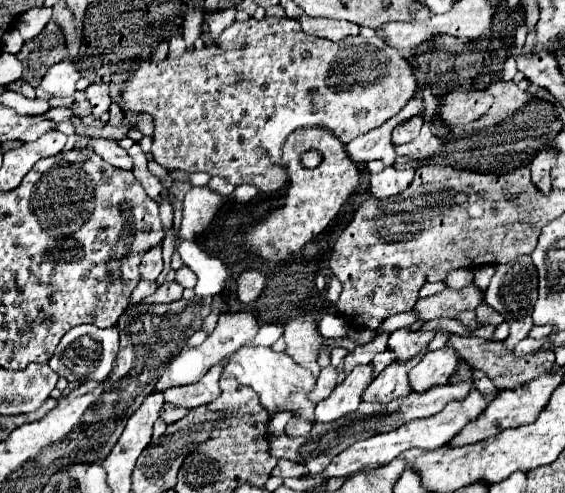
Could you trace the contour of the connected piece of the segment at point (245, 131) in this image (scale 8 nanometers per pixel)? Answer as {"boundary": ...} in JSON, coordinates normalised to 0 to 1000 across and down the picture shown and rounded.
{"boundary":[[[442,37],[439,45],[414,45],[411,53],[404,53],[386,81],[372,85],[372,93],[361,93],[358,101],[340,101],[329,105],[319,122],[290,122],[283,130],[269,130],[269,126],[255,126],[230,158],[230,166],[219,174],[216,183],[216,199],[219,199],[219,223],[237,223],[237,227],[262,227],[273,239],[276,264],[269,272],[273,292],[269,292],[269,320],[290,337],[294,345],[326,345],[326,349],[365,349],[372,357],[393,357],[400,361],[407,373],[425,377],[425,373],[446,373],[453,377],[464,394],[478,394],[496,385],[506,369],[510,369],[510,353],[506,345],[496,341],[496,316],[499,316],[499,292],[506,284],[506,276],[527,260],[542,260],[542,256],[566,256],[577,260],[581,268],[588,268],[605,292],[616,292],[619,284],[676,256],[683,243],[690,243],[697,231],[704,231],[712,223],[712,215],[733,199],[736,191],[736,158],[726,142],[726,130],[719,118],[708,114],[708,105],[694,93],[687,93],[676,77],[662,77],[655,81],[644,101],[616,114],[616,118],[591,118],[584,126],[584,118],[591,118],[591,101],[584,101],[584,81],[573,77],[559,77],[559,73],[545,73],[535,65],[535,57],[527,53],[527,45],[513,41],[513,37],[467,37],[467,41],[450,41]]]}

